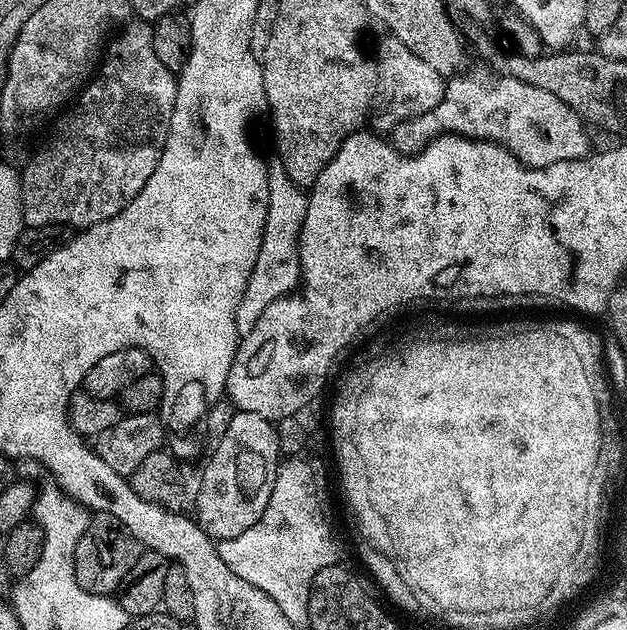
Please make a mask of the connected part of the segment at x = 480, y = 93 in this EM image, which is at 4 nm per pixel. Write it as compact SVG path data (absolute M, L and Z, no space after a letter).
M456 74L446 81L445 91L437 102L437 106L433 106L433 110L429 110L420 116L414 116L413 119L401 122L397 127L391 129L389 133L389 143L392 144L398 152L404 154L420 152L429 141L436 140L437 137L448 134L453 136L467 136L470 140L492 140L494 144L500 144L502 148L507 149L507 151L510 152L519 163L525 165L526 168L544 168L545 166L553 166L557 162L581 160L592 151L591 144L587 141L586 130L588 131L588 129L585 127L584 121L579 119L579 116L572 108L565 106L565 102L561 102L561 98L556 98L553 94L549 94L549 90L541 90L537 86L529 86L529 82L521 82L517 78L509 78L508 76L496 75L494 78L491 78L495 80L478 80L475 76L462 75L463 74Z

